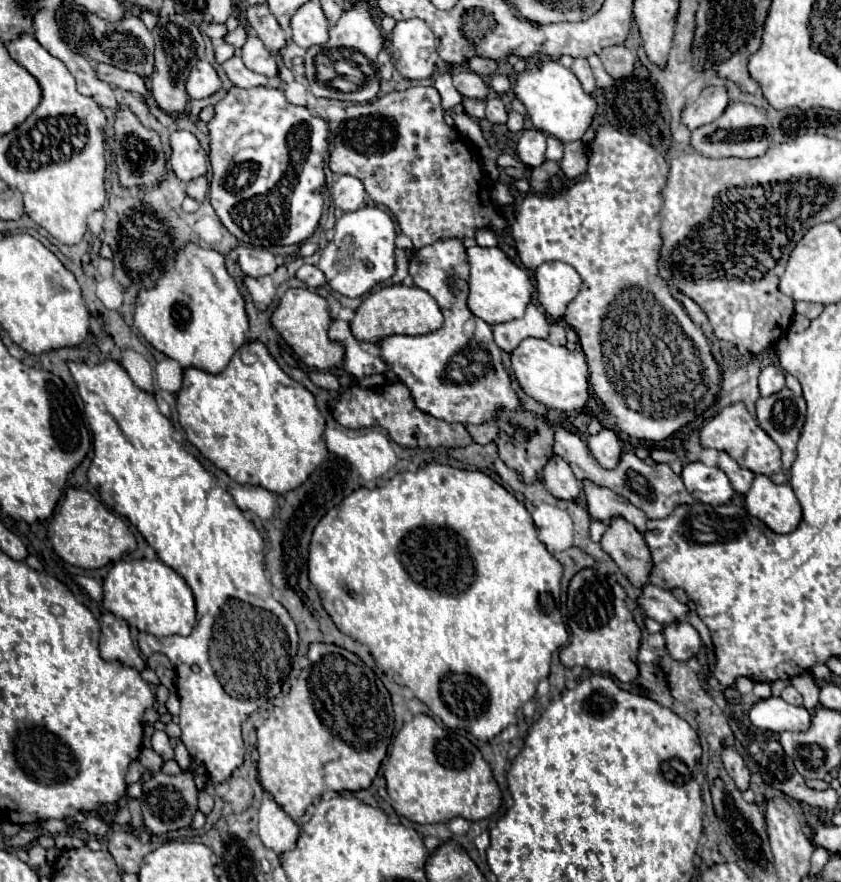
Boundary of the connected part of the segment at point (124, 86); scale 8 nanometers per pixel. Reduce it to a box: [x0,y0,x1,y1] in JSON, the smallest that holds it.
[97,64,153,104]

